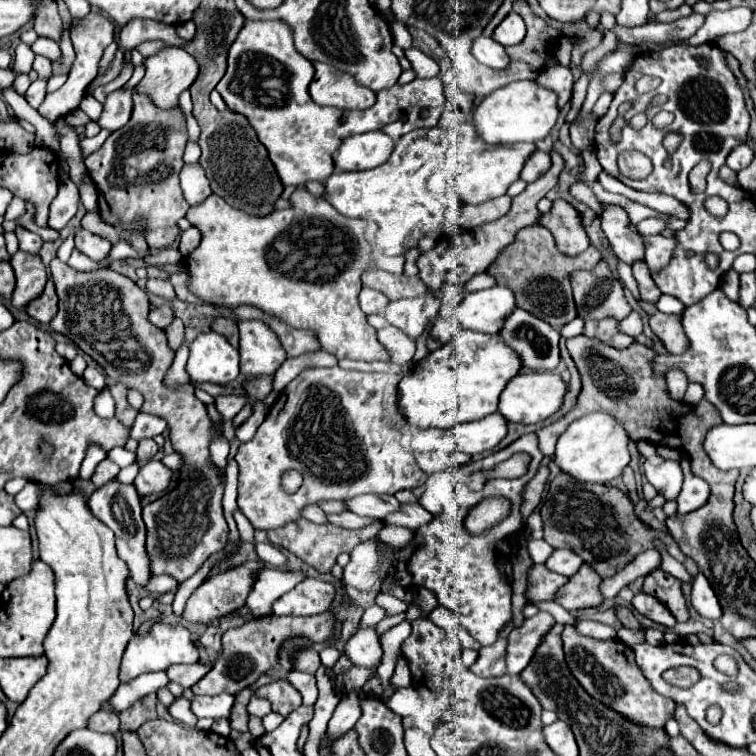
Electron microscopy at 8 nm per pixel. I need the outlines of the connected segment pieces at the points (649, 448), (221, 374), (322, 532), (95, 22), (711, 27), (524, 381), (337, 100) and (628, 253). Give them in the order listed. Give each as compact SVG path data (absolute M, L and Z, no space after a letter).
M637 440L637 450L643 456L643 470L647 480L657 488L665 500L675 500L683 484L683 472L679 462L665 460L657 454L657 446L647 440Z
M199 334L191 342L185 370L193 384L211 382L225 386L239 376L239 352L221 334Z
M299 518L299 522L289 522L287 526L281 526L279 530L267 532L267 538L269 538L271 544L287 548L295 556L299 556L303 562L317 568L319 572L331 572L339 554L351 552L357 544L361 544L369 538L375 538L377 532L381 530L381 526L383 524L377 522L375 526L367 526L363 530L345 530L345 528L339 528L339 526L333 526L333 524L315 524L315 522L309 522L305 518Z
M89 12L85 18L79 20L79 24L75 26L75 30L71 30L71 40L73 40L73 48L75 48L77 58L73 62L69 78L67 78L67 82L57 92L47 94L45 100L43 100L43 104L39 106L39 114L43 118L47 118L49 122L55 122L55 120L59 120L59 118L63 118L69 112L73 112L73 110L79 108L83 96L87 94L89 84L97 76L97 64L99 64L99 60L103 56L103 50L111 42L115 42L115 24L107 16L103 16L99 12Z
M731 8L727 12L711 10L705 24L685 40L685 44L703 44L703 42L715 42L715 38L725 36L727 32L741 32L745 30L753 20L753 10L751 8Z
M557 372L517 374L507 382L505 390L499 396L499 414L503 414L507 422L521 422L521 424L543 422L545 418L553 416L559 410L565 392L567 392L567 384L559 378Z
M313 64L315 78L309 84L309 94L319 106L333 106L339 110L365 110L373 106L375 94L359 86L351 74L335 74L327 64Z
M603 204L603 212L601 212L601 228L609 240L609 244L613 246L615 254L627 262L633 264L639 258L643 258L643 240L641 236L633 234L627 228L629 216L623 208L613 206L613 204Z

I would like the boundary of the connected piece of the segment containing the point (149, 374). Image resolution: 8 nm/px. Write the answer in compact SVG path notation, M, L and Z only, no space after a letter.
M59 260L51 262L51 276L59 296L59 312L51 320L51 328L71 338L113 382L139 390L145 398L141 412L167 420L171 444L183 458L179 484L159 500L145 506L143 520L147 526L147 554L151 554L153 576L169 574L183 582L229 540L229 526L221 504L225 476L223 470L213 464L209 452L211 442L219 436L215 422L209 418L205 404L195 396L195 386L181 384L169 388L165 384L175 352L169 348L165 332L149 322L149 300L145 290L111 268L77 272Z

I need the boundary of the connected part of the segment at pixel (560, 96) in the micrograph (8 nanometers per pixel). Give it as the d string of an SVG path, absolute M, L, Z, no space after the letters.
M555 64L555 66L547 68L547 70L543 70L537 76L535 82L557 94L557 108L563 108L569 102L571 92L573 92L573 74L571 74L571 70L567 66Z

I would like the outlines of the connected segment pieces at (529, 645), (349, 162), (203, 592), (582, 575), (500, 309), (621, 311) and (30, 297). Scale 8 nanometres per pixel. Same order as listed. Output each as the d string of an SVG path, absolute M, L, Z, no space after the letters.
M539 612L533 618L527 618L519 628L509 634L507 644L507 674L517 676L535 654L543 634L553 626L553 616L547 612Z
M379 132L349 136L333 152L335 170L369 170L383 164L391 154L393 140Z
M247 560L235 568L229 568L225 572L219 572L215 576L211 576L209 580L205 580L187 600L187 606L181 614L181 618L189 624L209 624L213 618L219 618L219 616L225 616L237 608L241 608L249 596L249 592L253 590L253 584L255 584L255 578L257 578L257 572L261 572L265 568L265 564L261 560Z
M583 564L581 570L571 576L569 582L555 594L555 602L569 612L599 606L603 602L603 596L599 594L599 582L601 578L597 572L589 564Z
M493 286L479 292L469 292L459 308L453 310L453 316L463 316L463 328L483 332L483 334L497 334L503 326L507 314L515 310L515 296L507 286Z
M599 262L593 270L579 270L571 276L577 318L581 320L623 320L631 314L631 306L625 300L619 278L609 270L605 262Z
M21 250L13 254L11 266L17 276L17 286L11 304L19 310L25 310L27 304L39 298L39 294L43 292L47 282L47 272L41 258L35 258L33 254L23 254Z

